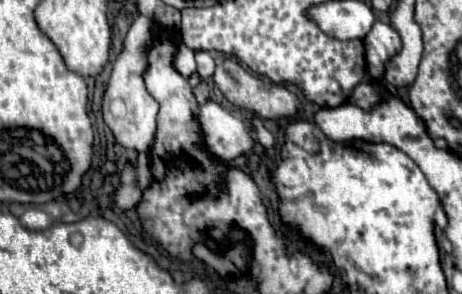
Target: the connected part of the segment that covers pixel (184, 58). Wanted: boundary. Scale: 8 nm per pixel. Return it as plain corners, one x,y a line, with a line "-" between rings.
180,44
180,50
178,50
178,68
180,68
180,74
186,76
186,78
196,70
194,50
190,50
190,48
184,46
184,44

